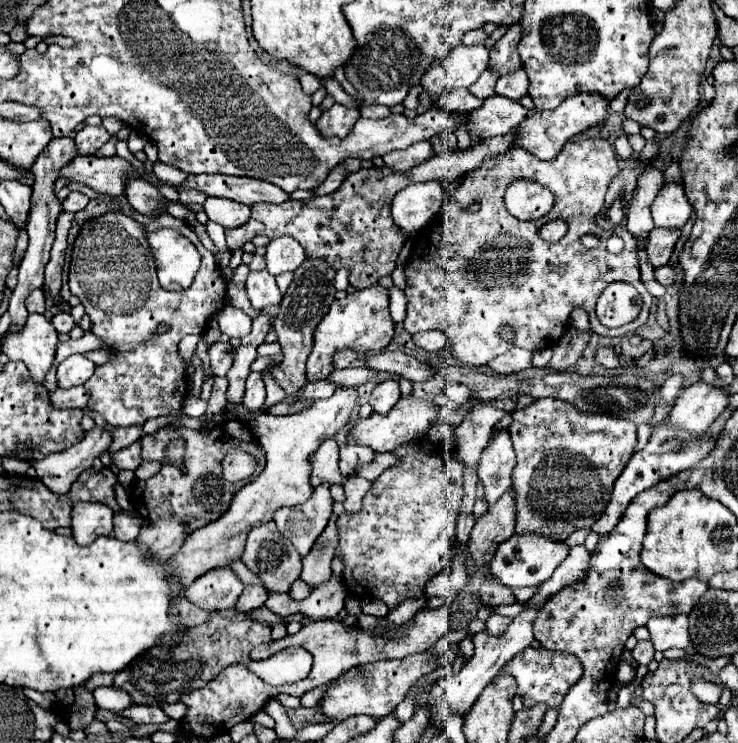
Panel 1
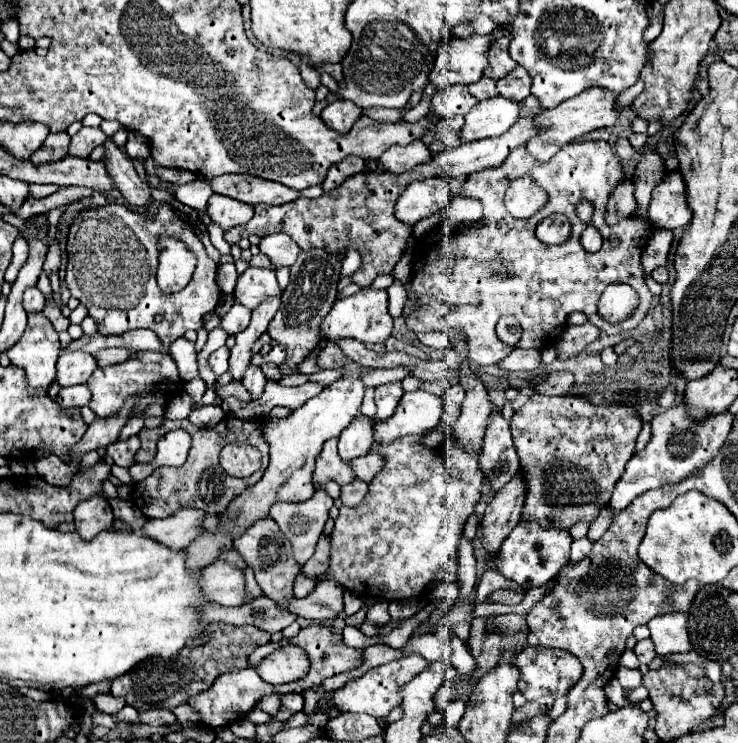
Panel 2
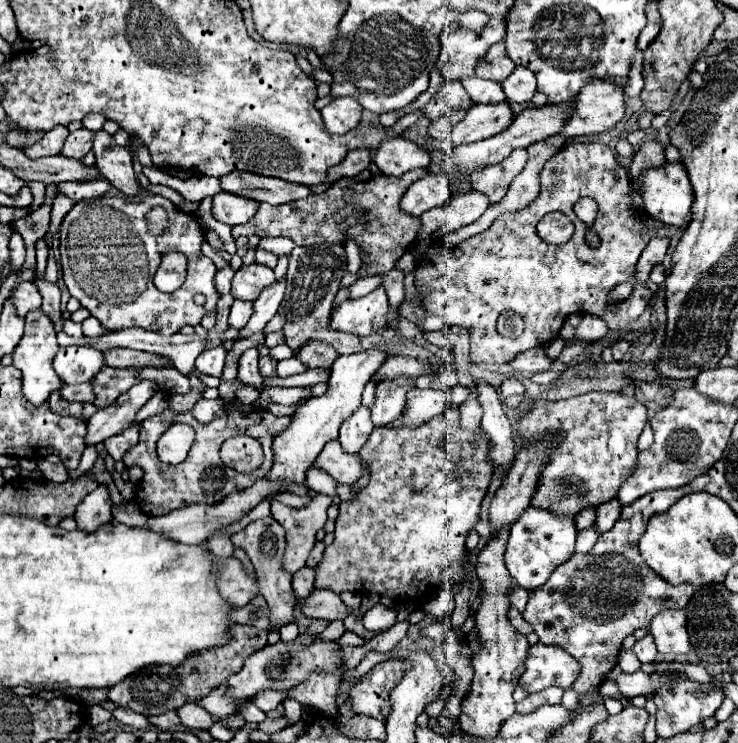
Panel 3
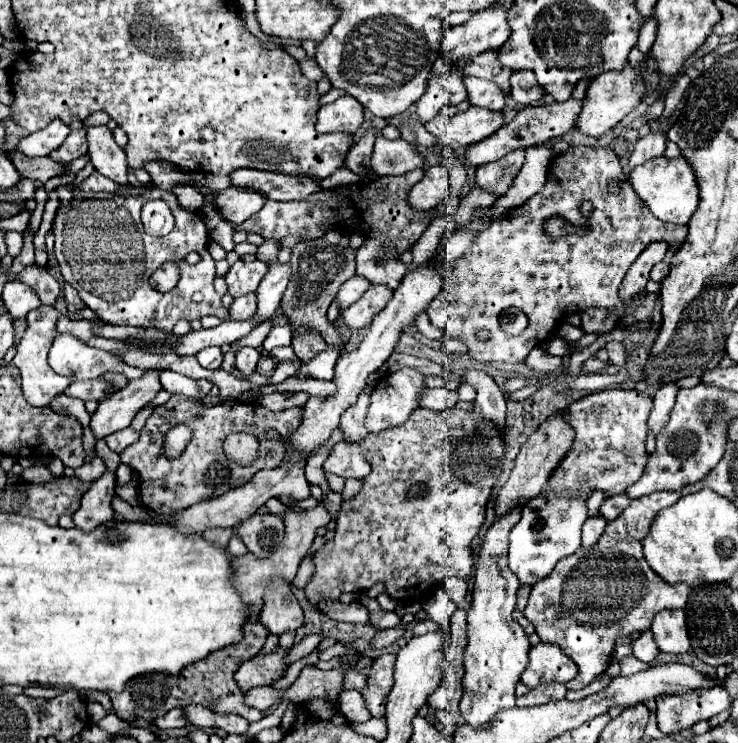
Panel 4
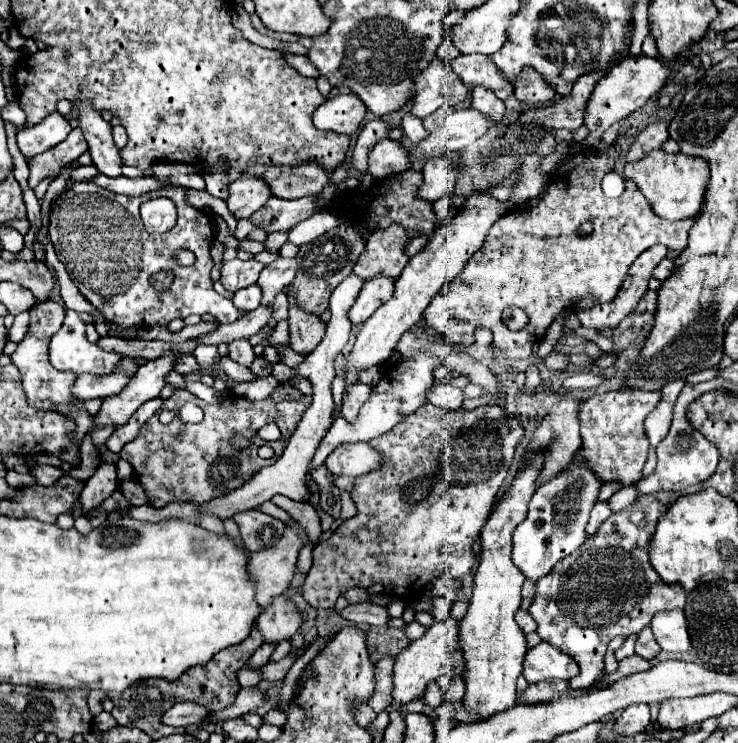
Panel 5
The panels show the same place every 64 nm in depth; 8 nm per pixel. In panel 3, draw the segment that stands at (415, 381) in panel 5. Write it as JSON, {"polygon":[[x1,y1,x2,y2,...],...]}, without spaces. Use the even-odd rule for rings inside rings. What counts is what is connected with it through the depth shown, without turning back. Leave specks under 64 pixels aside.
{"polygon":[[400,376,396,380,376,384,376,402,372,406,374,426,388,426,396,418,400,418,406,406,406,394,414,388,408,384,408,380,408,376],[314,466,308,470,306,480,308,480,308,488,310,490,316,490,316,492,328,494,328,496,336,496,336,480,330,478,328,474,316,470]]}

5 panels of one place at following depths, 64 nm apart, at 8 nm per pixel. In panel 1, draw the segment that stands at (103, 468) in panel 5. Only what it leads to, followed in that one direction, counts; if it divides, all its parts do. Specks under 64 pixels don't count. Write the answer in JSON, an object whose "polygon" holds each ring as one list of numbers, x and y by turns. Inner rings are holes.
{"polygon":[[80,502,72,510,72,538,86,546,98,536,112,534,112,510,98,502]]}

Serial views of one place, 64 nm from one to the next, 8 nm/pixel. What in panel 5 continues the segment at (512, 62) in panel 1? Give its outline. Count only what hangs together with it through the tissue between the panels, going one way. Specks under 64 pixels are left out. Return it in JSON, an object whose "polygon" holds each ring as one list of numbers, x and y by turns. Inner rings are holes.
{"polygon":[[470,54,470,56,458,56,452,60,450,68,462,78,468,90,474,86,486,86,492,88,500,100,506,100,512,94,512,84,500,76,500,70,492,64,490,56,480,56,480,54]]}

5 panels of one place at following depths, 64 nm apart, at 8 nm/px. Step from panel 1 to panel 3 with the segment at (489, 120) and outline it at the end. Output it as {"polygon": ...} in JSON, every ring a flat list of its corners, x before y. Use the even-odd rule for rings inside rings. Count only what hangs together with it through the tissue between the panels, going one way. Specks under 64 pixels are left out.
{"polygon":[[508,100,500,104,474,104,468,108,464,120,452,126,450,140,454,146,460,146,496,136,512,124,512,118,514,114]]}

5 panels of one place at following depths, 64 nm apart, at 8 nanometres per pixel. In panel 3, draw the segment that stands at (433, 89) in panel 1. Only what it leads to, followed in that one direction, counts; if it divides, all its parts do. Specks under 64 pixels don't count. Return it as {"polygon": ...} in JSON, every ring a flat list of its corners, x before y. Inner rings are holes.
{"polygon":[[490,18,488,26,480,32,476,30,454,30,442,36,442,50,436,66,444,80,462,80,466,76,476,76,476,64,480,64,484,52,506,34,504,18]]}

